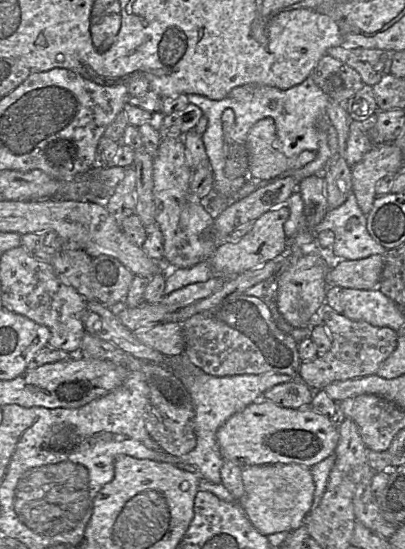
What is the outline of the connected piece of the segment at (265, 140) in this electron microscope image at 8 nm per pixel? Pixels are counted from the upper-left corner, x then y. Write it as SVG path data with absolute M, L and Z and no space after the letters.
M271 117L259 120L249 131L246 147L249 155L249 176L257 181L271 181L284 172L299 169L315 160L314 151L303 151L288 158L274 147L276 125Z

